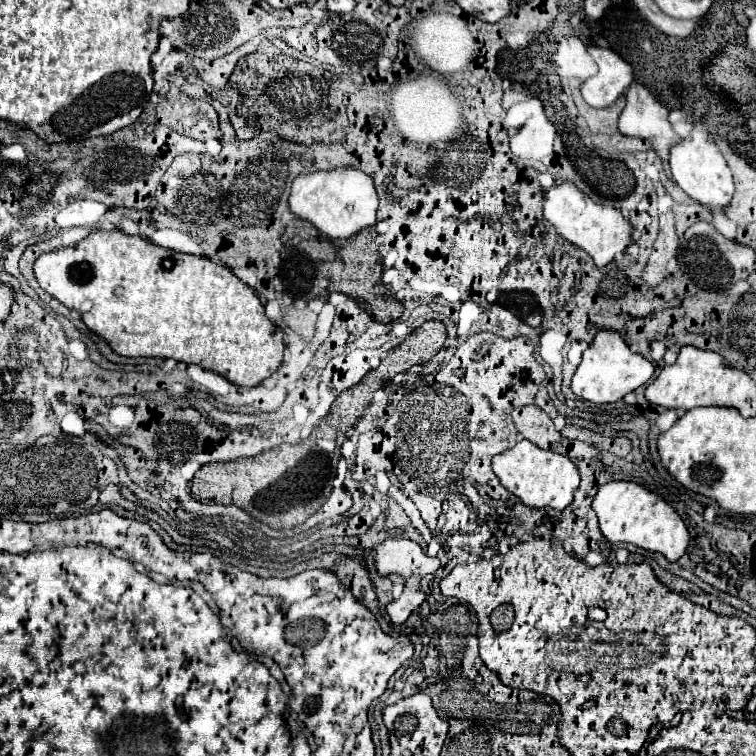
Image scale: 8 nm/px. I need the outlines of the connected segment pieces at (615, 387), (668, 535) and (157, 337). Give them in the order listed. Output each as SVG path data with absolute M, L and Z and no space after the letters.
M600 331L594 343L584 351L582 363L572 377L572 391L576 397L592 403L616 403L626 393L636 391L640 385L648 383L654 375L654 367L648 359L632 353L616 331Z
M610 481L602 485L592 501L592 509L598 515L600 531L608 543L632 543L652 553L664 555L670 563L678 561L688 547L688 529L680 515L656 493L644 489L632 481Z
M92 231L84 241L80 241L78 245L72 247L64 247L64 249L56 249L50 253L42 253L36 263L34 263L34 277L38 281L38 285L54 299L58 299L62 305L66 305L68 309L74 309L80 313L84 325L98 337L102 337L110 349L118 355L126 355L126 357L162 357L162 359L176 359L178 363L186 363L186 365L200 365L202 369L214 371L222 377L226 377L230 383L240 385L240 387L256 387L258 383L262 383L264 379L268 379L282 363L282 355L284 355L284 341L282 335L274 335L276 333L276 325L264 315L264 305L260 303L260 299L256 297L254 289L250 289L248 285L244 285L230 269L226 269L220 263L214 263L206 257L194 257L194 255L186 255L186 253L176 253L164 247L158 247L138 235L126 235L122 231Z

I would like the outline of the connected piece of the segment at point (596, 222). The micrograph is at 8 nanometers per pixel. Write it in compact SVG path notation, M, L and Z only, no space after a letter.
M558 183L550 191L546 191L544 217L554 225L556 233L562 239L586 251L594 259L596 267L606 267L616 253L624 253L624 249L632 243L632 225L622 217L622 213L612 207L596 205L572 183Z

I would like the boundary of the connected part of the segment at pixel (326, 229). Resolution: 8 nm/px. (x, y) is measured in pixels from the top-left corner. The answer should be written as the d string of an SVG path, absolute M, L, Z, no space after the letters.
M334 169L334 171L316 171L316 173L300 173L292 181L290 193L290 211L302 219L312 223L320 233L334 239L348 239L364 227L376 223L378 195L374 189L374 181L358 171L358 169Z

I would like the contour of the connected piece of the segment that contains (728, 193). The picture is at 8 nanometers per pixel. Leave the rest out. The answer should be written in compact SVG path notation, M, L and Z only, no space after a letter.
M694 129L690 141L674 145L670 151L670 167L672 167L674 179L678 181L682 191L686 191L688 197L692 197L700 205L704 205L710 213L722 213L732 201L734 181L732 181L732 173L722 157L722 153L718 151L718 147L714 143L710 143L706 139L706 135L708 133Z

